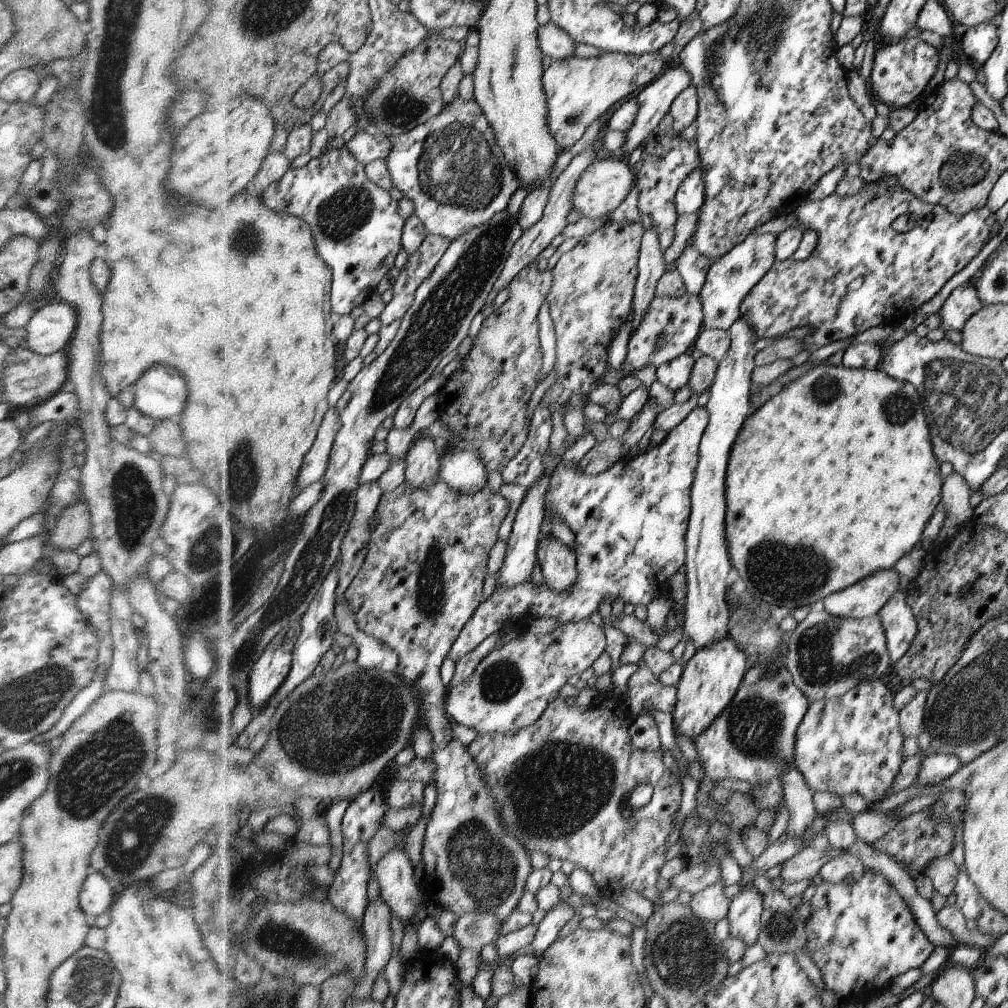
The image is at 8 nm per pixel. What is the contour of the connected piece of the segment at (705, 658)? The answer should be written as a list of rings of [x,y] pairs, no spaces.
[[[727,635],[720,642],[700,648],[683,665],[683,674],[677,685],[677,702],[673,713],[674,729],[678,734],[692,738],[700,737],[708,726],[720,717],[739,693],[746,673],[746,654],[732,636]]]

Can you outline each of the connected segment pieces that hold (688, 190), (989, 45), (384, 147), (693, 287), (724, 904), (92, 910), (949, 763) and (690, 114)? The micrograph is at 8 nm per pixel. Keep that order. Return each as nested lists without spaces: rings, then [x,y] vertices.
[[[698,166],[694,172],[690,172],[684,182],[680,184],[674,198],[677,214],[698,213],[704,205],[707,196],[707,184],[705,172]]]
[[[984,22],[962,36],[962,52],[976,67],[982,68],[998,46],[997,22]]]
[[[359,130],[357,135],[346,144],[360,162],[367,166],[380,159],[388,159],[392,154],[392,142],[390,138],[378,138],[368,130]]]
[[[689,244],[672,268],[682,276],[687,293],[699,296],[706,285],[707,275],[713,264],[707,255],[701,254]]]
[[[718,882],[714,886],[694,894],[689,906],[692,906],[692,913],[700,920],[708,922],[720,922],[730,912],[732,899],[726,894],[724,882]]]
[[[100,872],[87,876],[82,891],[78,898],[82,912],[86,914],[86,919],[90,927],[95,924],[95,918],[101,914],[108,913],[117,888],[109,882]]]
[[[927,752],[922,760],[918,780],[920,786],[936,785],[955,774],[963,765],[958,754],[935,754]]]
[[[690,85],[672,102],[669,116],[673,119],[673,131],[689,133],[699,116],[699,91]]]

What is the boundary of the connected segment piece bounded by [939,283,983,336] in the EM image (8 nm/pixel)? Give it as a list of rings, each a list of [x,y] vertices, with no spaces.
[[[971,283],[962,284],[950,294],[939,310],[941,328],[946,336],[949,330],[962,331],[967,322],[983,309],[979,294]]]

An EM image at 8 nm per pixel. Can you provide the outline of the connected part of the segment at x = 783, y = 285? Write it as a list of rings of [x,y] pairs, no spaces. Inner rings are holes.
[[[891,175],[866,183],[866,190],[848,198],[840,198],[833,193],[824,200],[802,202],[795,214],[801,226],[808,226],[818,234],[816,250],[806,261],[792,257],[784,261],[776,259],[766,276],[742,300],[739,318],[746,316],[758,339],[780,338],[794,328],[810,326],[811,332],[804,338],[804,350],[810,353],[880,324],[893,327],[902,324],[908,314],[916,314],[917,309],[932,300],[954,274],[970,264],[970,260],[990,240],[990,232],[997,221],[987,205],[982,210],[972,210],[959,216],[951,214],[946,207],[923,202],[900,186]],[[906,212],[916,216],[916,224],[910,232],[898,234],[894,232],[892,222]]]

